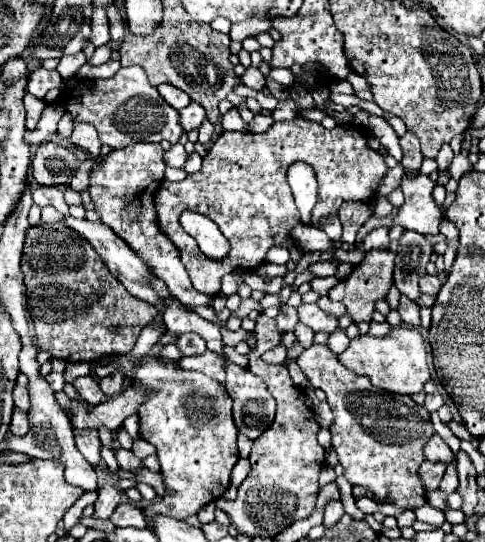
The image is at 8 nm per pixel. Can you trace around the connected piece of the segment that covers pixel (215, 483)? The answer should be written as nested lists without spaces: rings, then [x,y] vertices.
[[[146,356],[134,372],[136,382],[150,390],[148,402],[138,410],[140,436],[156,446],[162,466],[160,474],[166,484],[166,494],[160,502],[150,504],[146,514],[166,514],[184,520],[228,490],[230,472],[238,462],[238,428],[232,420],[232,400],[220,382],[196,376],[196,372],[184,372],[174,362]]]

